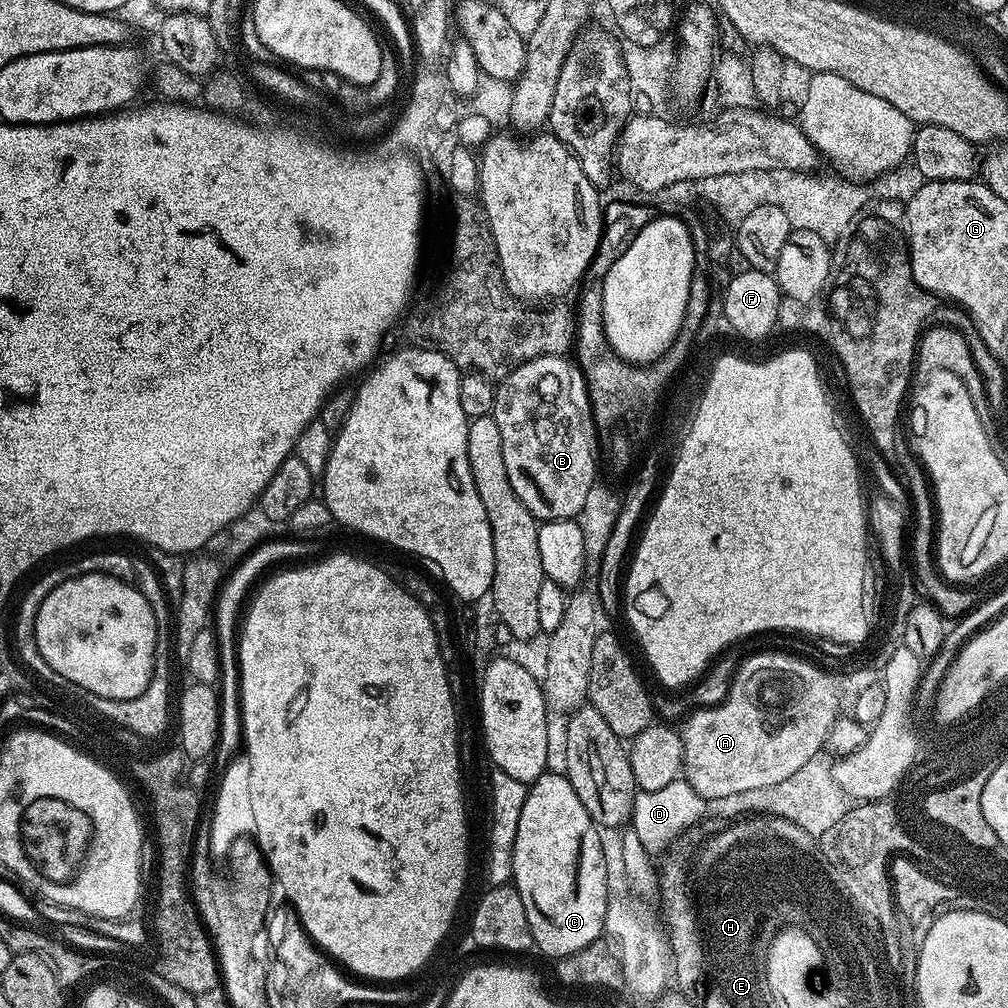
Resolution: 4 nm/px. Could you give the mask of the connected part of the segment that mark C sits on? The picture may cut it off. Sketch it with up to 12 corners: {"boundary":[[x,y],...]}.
{"boundary":[[563,771],[528,785],[511,883],[533,945],[604,936],[601,829]]}

